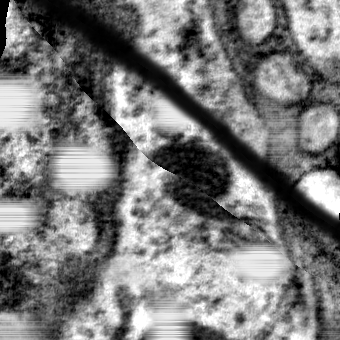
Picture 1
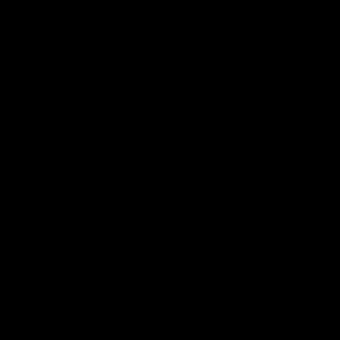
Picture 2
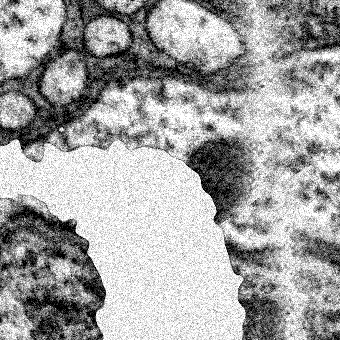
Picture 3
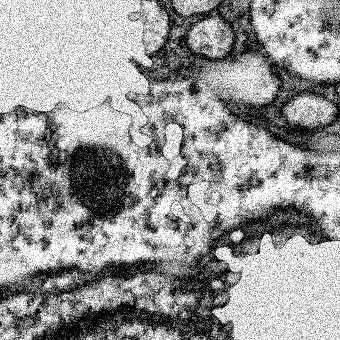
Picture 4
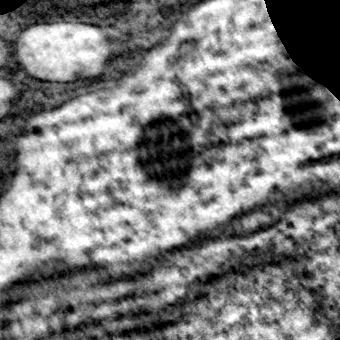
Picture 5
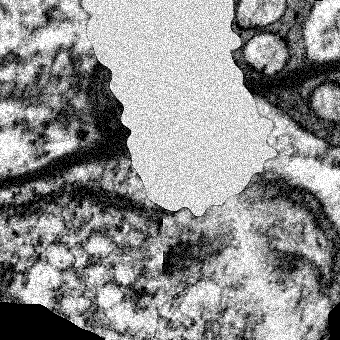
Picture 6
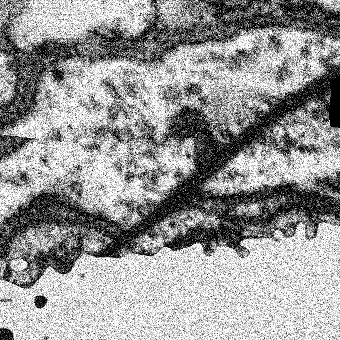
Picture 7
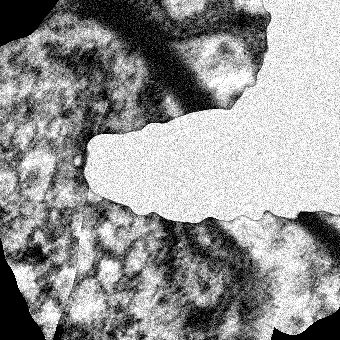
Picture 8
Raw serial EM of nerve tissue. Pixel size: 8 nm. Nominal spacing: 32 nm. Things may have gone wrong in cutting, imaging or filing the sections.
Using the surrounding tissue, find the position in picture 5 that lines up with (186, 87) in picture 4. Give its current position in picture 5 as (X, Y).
(43, 126)

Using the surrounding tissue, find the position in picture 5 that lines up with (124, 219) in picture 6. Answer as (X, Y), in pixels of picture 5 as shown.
(199, 299)

